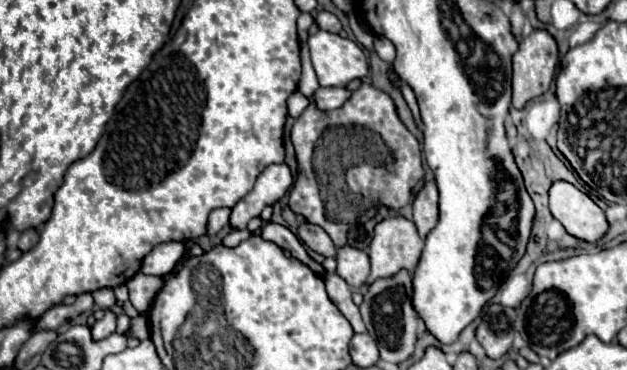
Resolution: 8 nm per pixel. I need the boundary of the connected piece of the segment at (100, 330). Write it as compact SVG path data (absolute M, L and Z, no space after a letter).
M105 311L105 317L101 321L95 321L95 325L91 325L91 337L93 337L93 341L105 339L113 331L115 331L115 313L113 311Z

